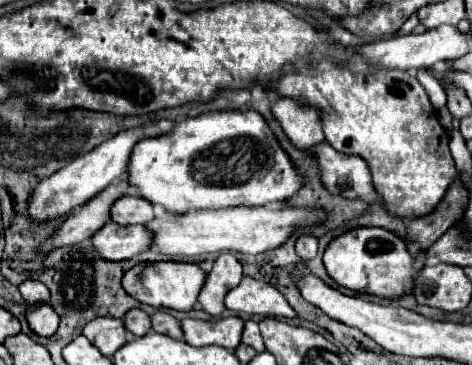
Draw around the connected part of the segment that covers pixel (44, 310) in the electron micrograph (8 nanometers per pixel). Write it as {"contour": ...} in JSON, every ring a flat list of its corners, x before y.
{"contour":[[37,302,27,308,27,324,37,336,51,336,59,326,57,312,47,302]]}

